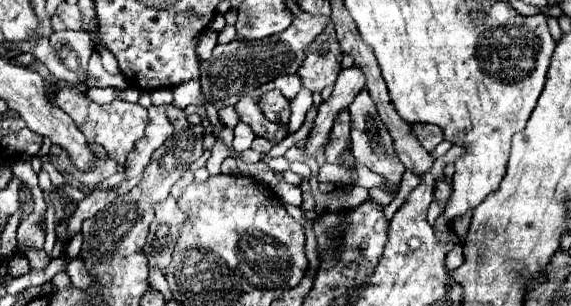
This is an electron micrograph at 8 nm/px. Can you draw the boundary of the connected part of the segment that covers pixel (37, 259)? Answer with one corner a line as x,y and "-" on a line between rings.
25,249
23,253
29,259
29,263
31,263
33,269
45,269
49,265
49,257
45,255
43,249

